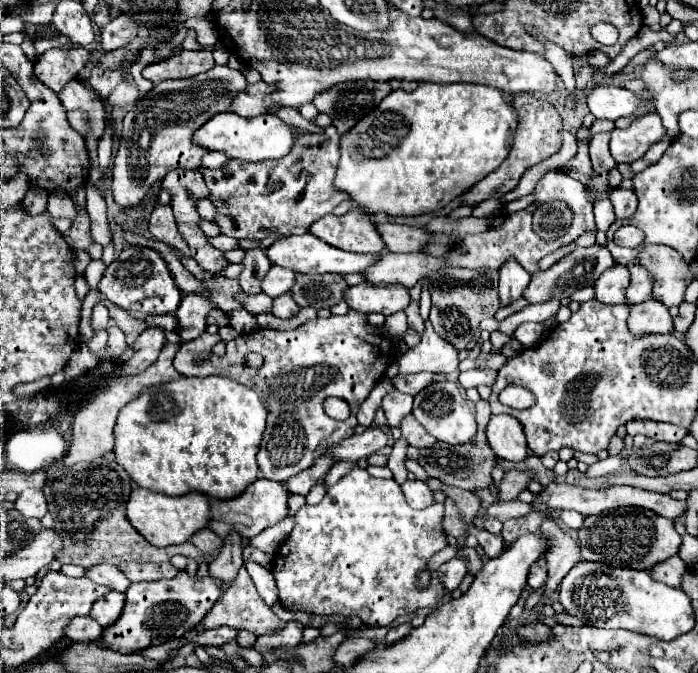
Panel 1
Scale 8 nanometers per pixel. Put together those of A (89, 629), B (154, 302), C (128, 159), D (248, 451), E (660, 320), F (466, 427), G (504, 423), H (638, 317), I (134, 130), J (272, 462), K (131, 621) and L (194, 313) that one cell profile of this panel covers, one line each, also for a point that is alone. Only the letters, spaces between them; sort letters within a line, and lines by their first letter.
A
B
C I
D
E H
F
G
J
K
L

